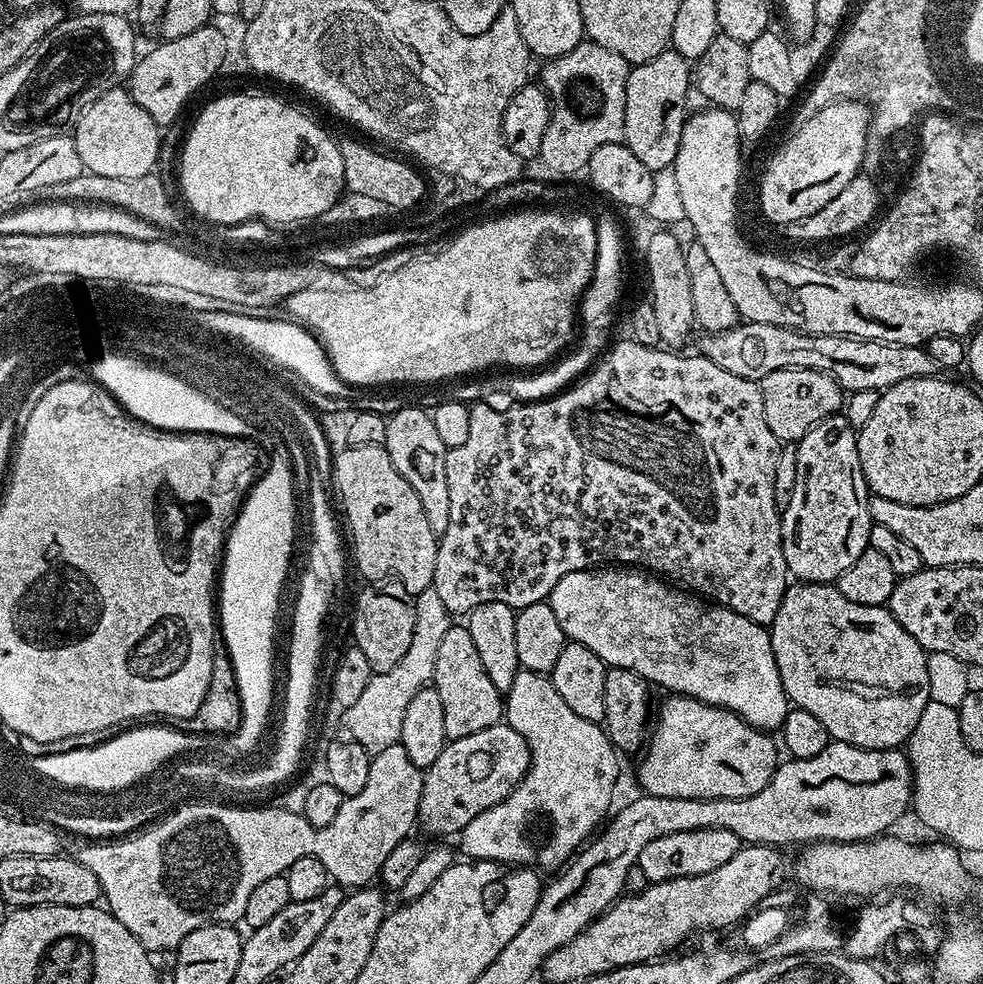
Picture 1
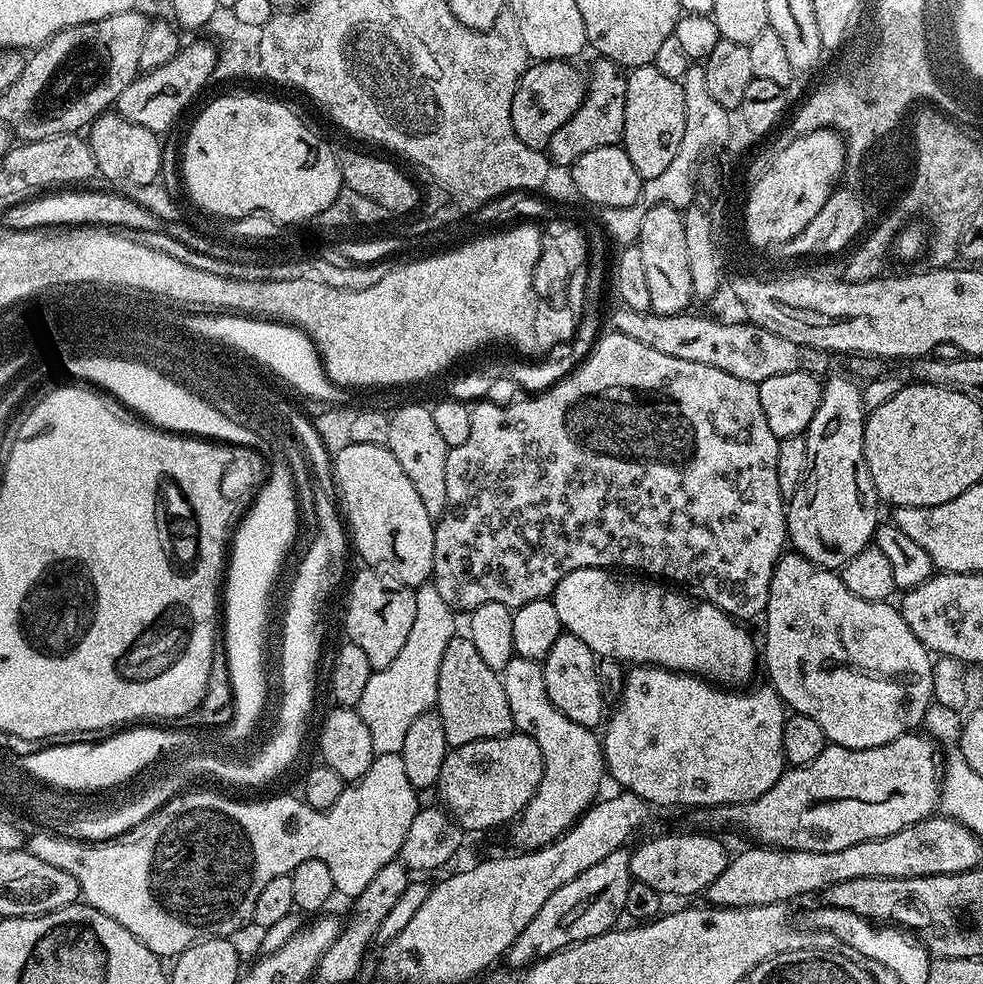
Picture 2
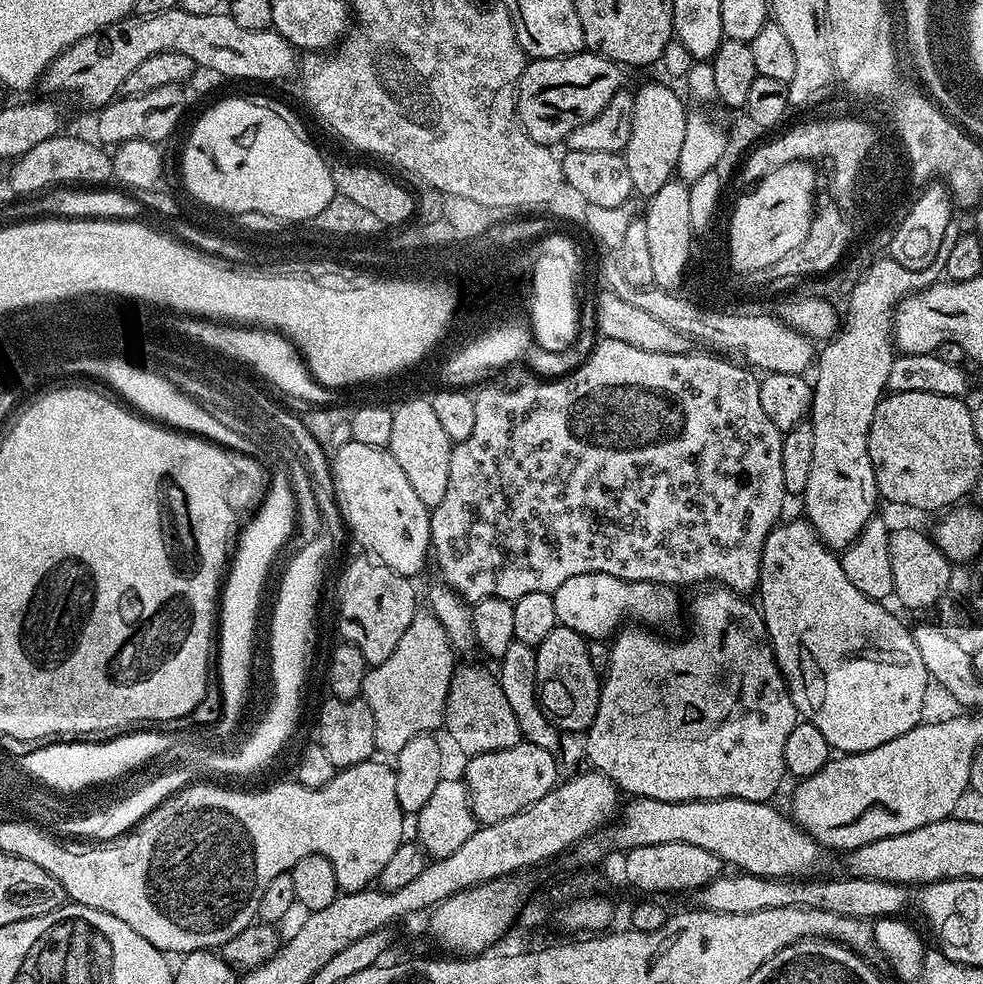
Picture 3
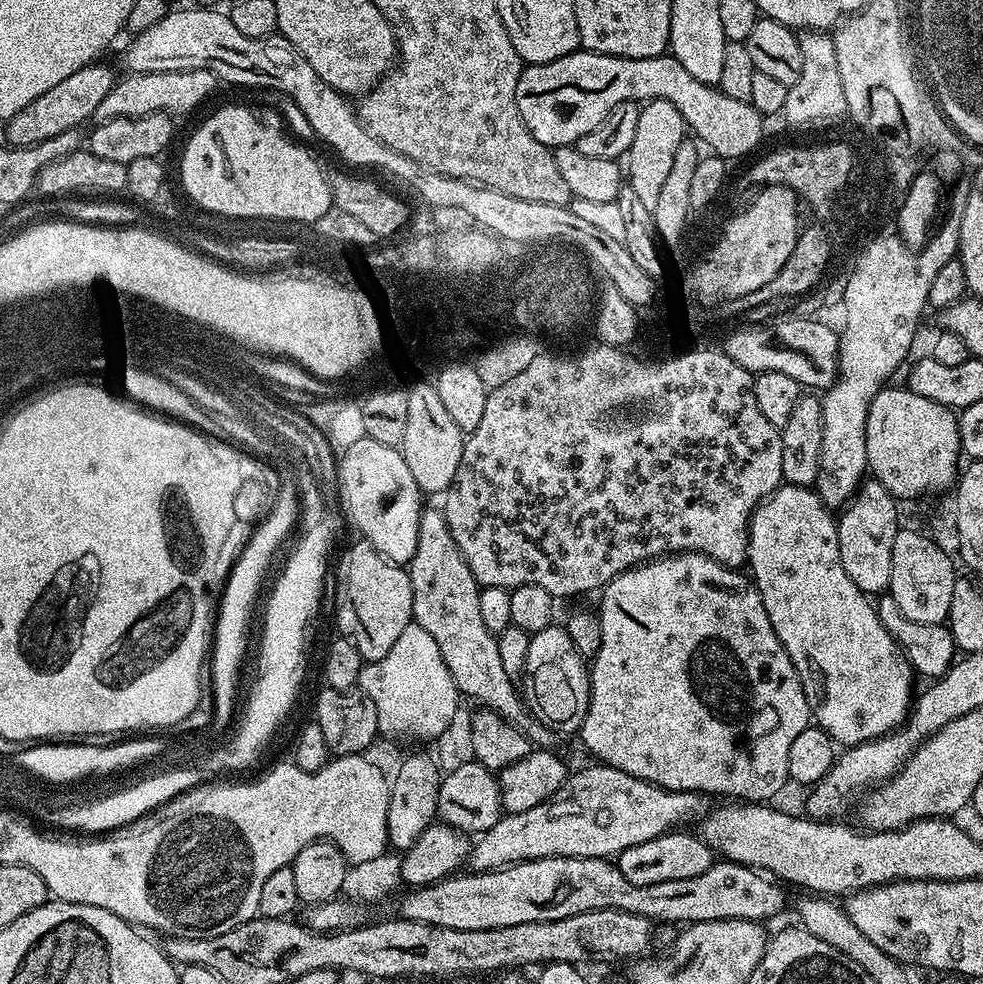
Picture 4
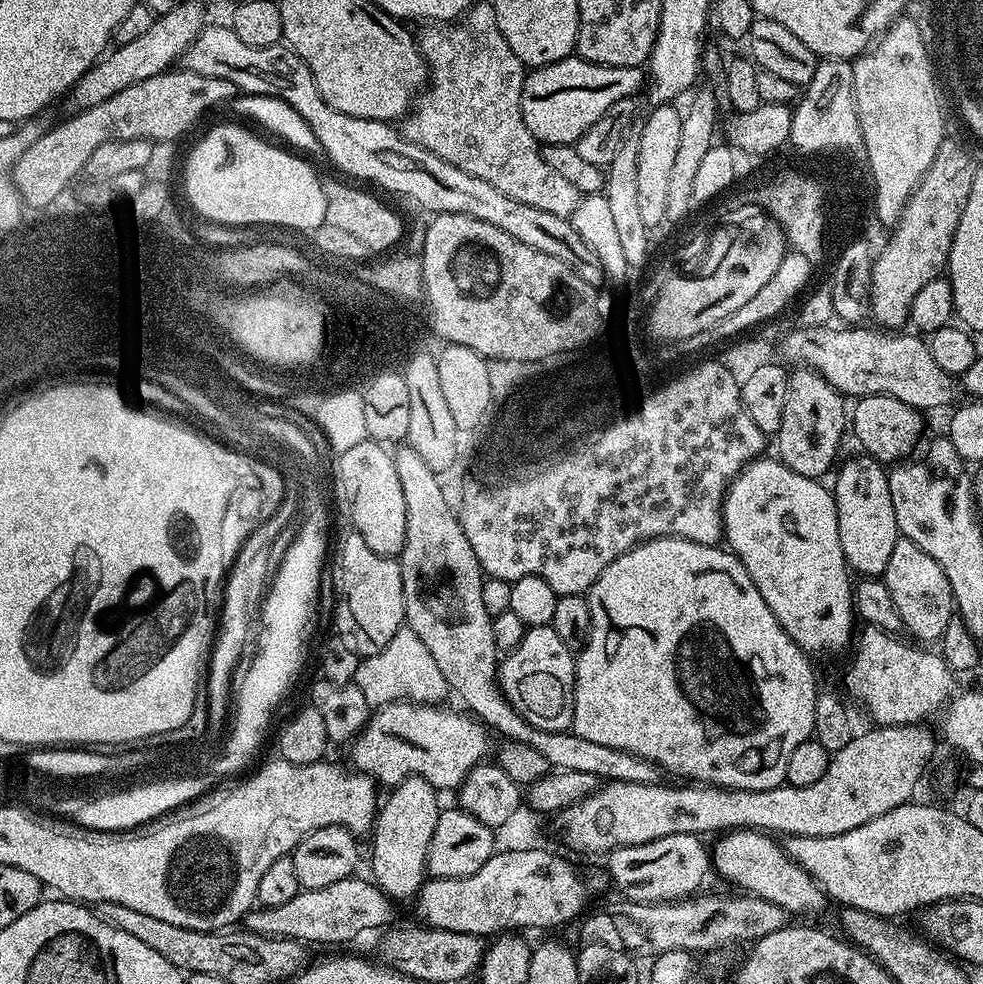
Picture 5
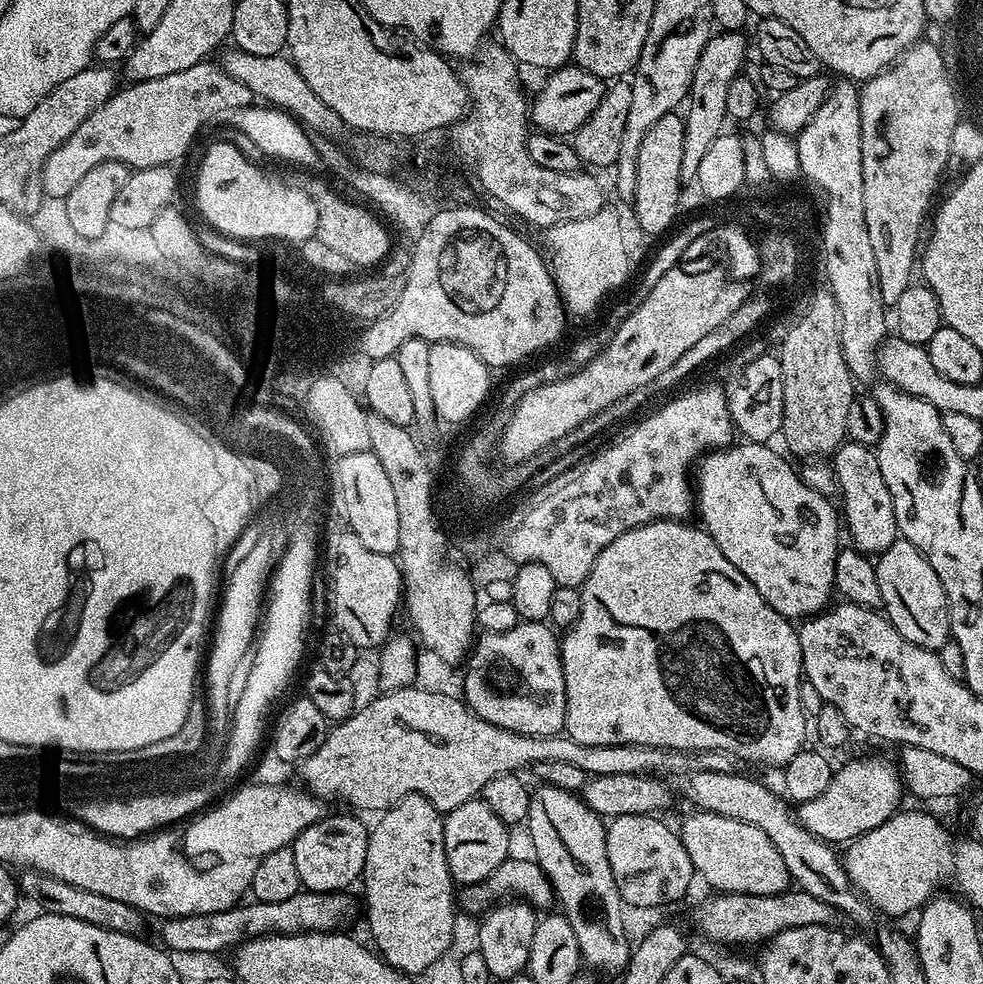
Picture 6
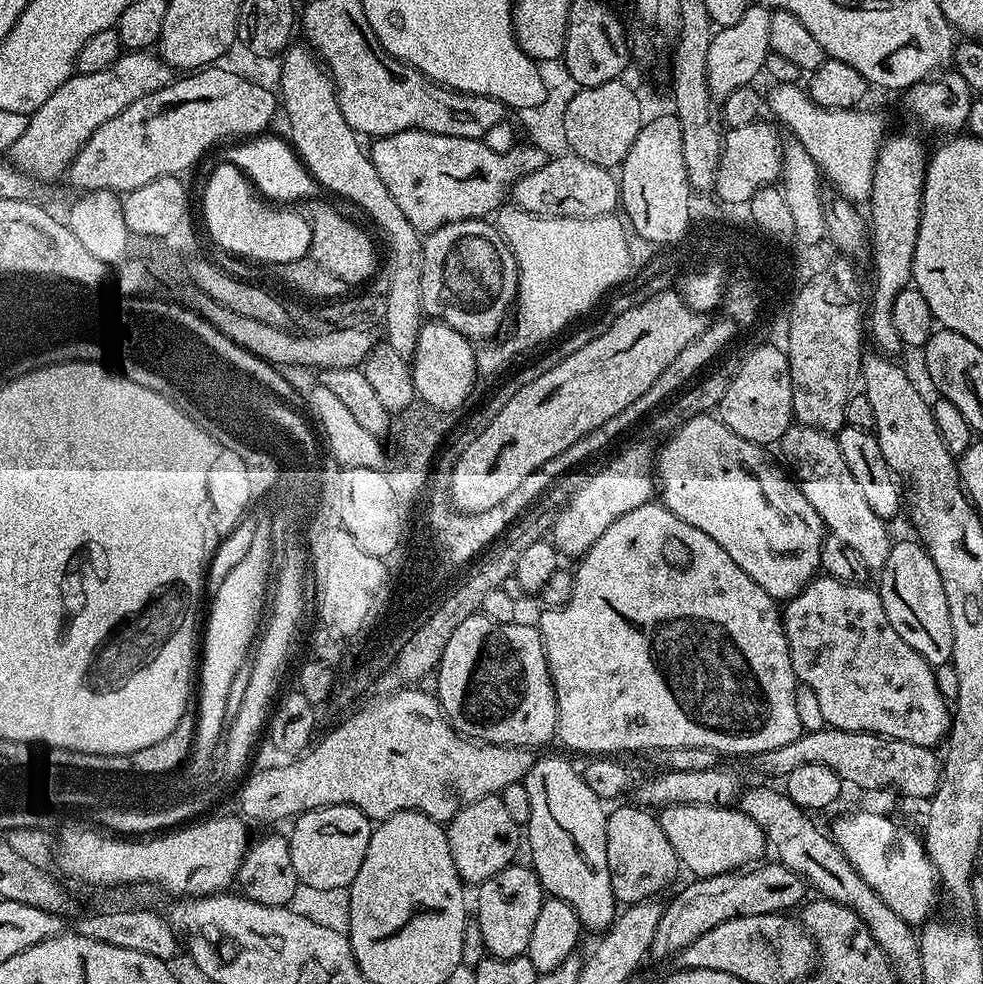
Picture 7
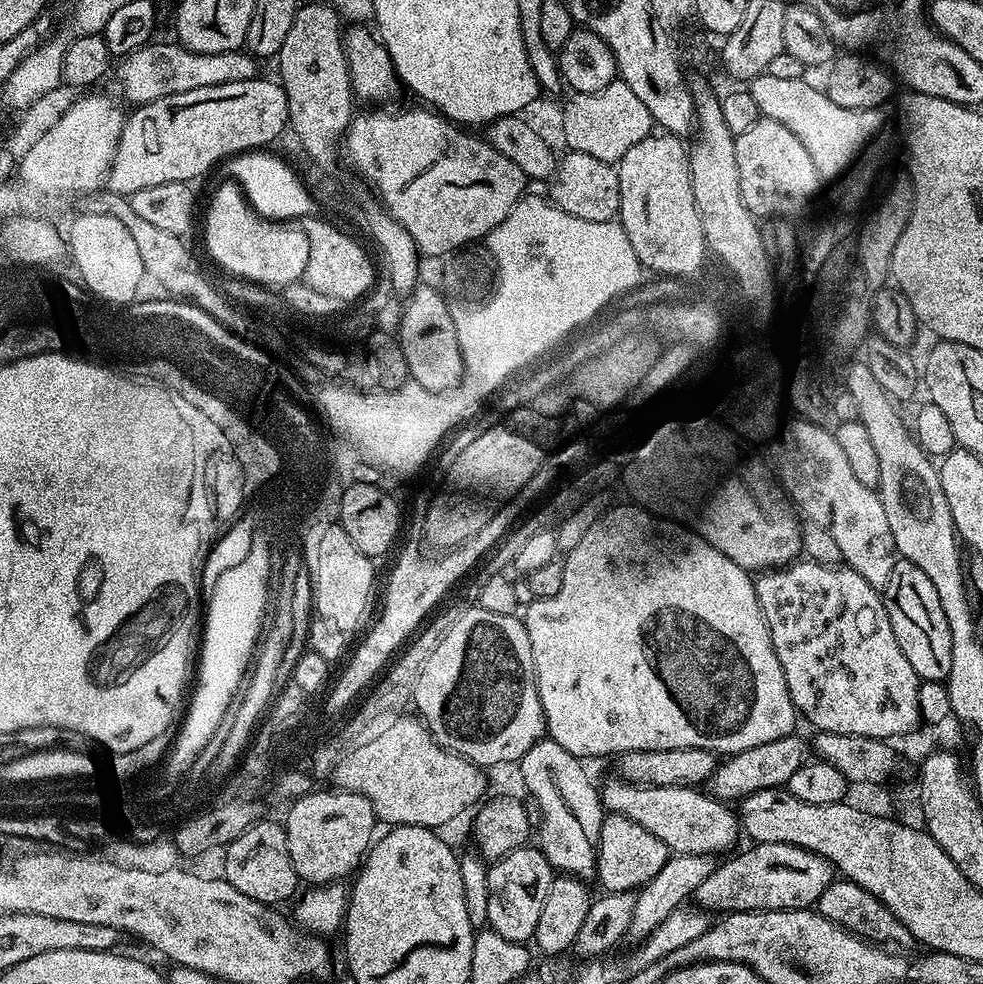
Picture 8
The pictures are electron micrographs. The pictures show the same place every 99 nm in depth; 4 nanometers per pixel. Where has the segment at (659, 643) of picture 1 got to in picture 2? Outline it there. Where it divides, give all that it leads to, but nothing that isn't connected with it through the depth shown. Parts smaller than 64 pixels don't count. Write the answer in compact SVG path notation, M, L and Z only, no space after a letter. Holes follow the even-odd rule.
M579 568L558 582L550 599L558 610L561 629L582 638L582 642L586 642L586 646L590 646L590 650L600 658L619 662L629 660L627 663L632 666L691 672L717 686L747 685L744 683L755 674L756 664L758 668L758 644L752 641L743 623L737 622L717 604L710 604L703 598L652 578L641 578L611 568Z

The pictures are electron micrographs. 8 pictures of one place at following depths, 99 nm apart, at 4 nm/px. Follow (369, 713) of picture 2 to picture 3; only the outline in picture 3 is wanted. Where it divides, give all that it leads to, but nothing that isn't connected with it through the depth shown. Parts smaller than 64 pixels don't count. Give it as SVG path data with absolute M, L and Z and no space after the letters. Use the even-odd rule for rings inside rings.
M430 610L417 611L394 646L394 654L386 662L371 665L364 679L362 699L374 714L377 753L398 753L410 738L435 733L443 725L446 694L457 667L458 656L442 622Z

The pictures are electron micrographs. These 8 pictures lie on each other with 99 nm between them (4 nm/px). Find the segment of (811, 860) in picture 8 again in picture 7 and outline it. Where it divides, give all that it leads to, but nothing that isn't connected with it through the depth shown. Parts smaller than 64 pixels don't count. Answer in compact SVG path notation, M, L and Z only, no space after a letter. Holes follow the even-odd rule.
M760 862L735 872L693 879L693 884L686 885L669 904L663 905L664 913L662 918L658 918L658 928L654 930L651 959L675 957L677 952L690 946L694 938L706 934L706 930L714 930L714 926L730 918L765 916L771 912L784 914L792 910L788 908L795 909L805 899L806 885L803 878L782 863L764 863Z

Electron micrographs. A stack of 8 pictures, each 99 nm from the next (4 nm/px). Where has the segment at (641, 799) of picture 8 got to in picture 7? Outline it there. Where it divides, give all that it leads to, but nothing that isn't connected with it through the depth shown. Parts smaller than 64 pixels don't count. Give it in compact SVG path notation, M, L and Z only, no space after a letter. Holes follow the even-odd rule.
M679 804L663 809L658 819L681 865L696 878L743 870L755 865L766 852L764 832L736 806Z

